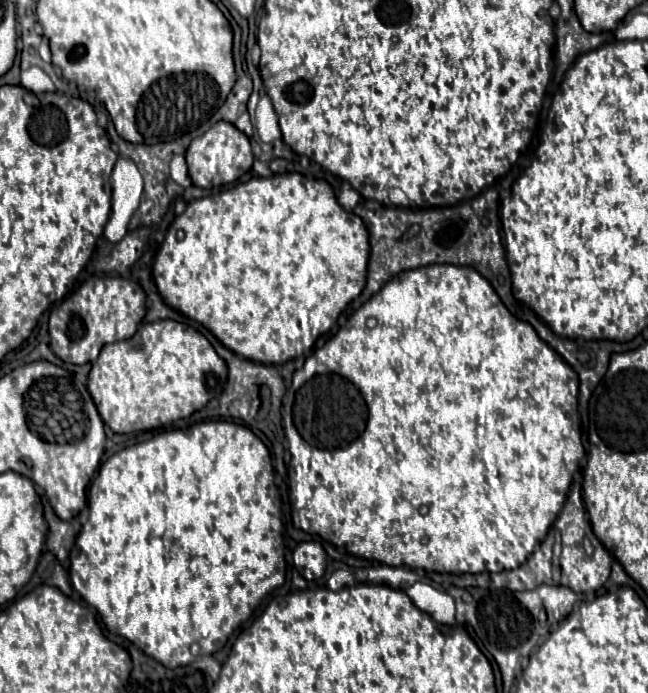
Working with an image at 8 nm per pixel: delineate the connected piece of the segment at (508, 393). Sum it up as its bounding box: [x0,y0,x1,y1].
[282,264,584,572]

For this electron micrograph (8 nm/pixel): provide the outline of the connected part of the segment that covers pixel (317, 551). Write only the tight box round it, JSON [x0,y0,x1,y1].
[293,542,327,581]

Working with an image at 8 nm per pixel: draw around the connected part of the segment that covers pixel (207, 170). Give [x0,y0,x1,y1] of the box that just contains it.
[186,122,254,188]

